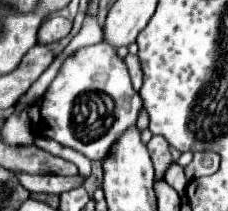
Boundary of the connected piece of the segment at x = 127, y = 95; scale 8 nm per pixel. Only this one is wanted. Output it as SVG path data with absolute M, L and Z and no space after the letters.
M100 42L76 50L62 62L44 96L28 106L28 118L32 130L42 138L74 148L90 160L102 160L114 140L118 140L126 128L136 124L140 108L142 98L132 88L124 60L114 46Z

